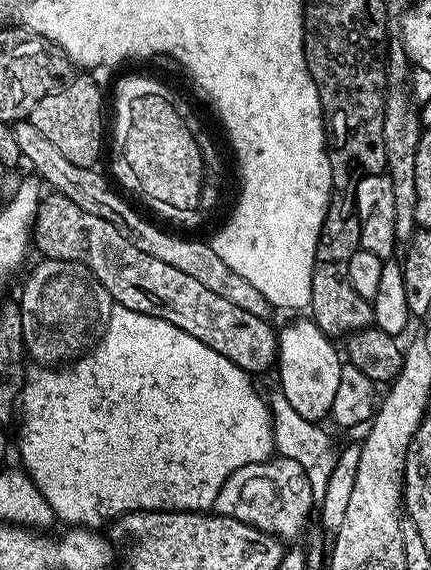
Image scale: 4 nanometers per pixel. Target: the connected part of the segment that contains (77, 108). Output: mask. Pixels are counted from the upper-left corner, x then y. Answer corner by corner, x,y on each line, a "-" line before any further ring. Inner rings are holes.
70,77
64,86
35,104
28,122
47,136
71,163
88,167
98,165
101,158
101,90
91,79

